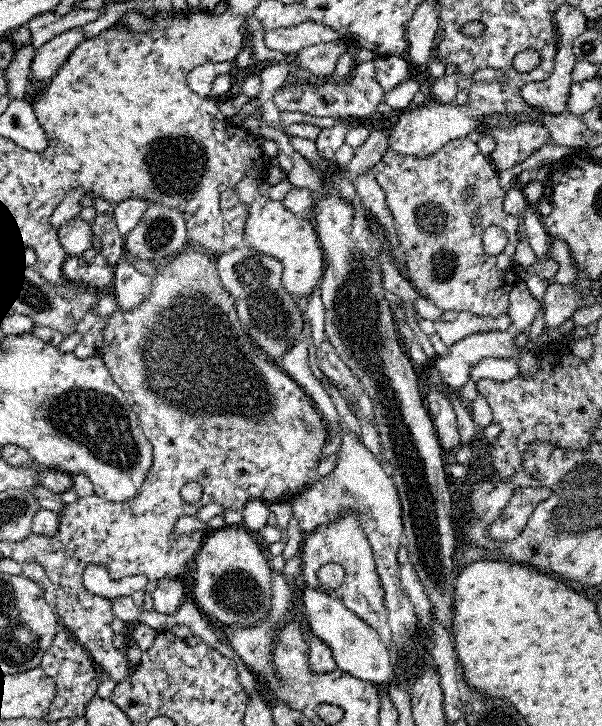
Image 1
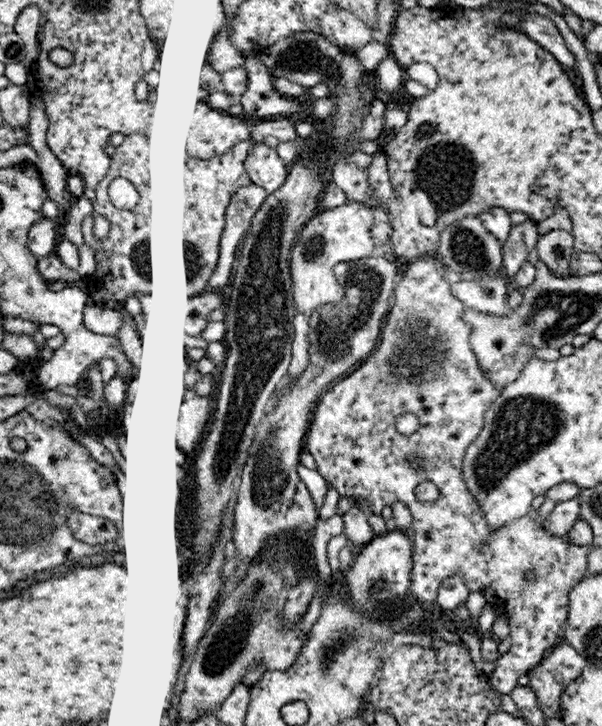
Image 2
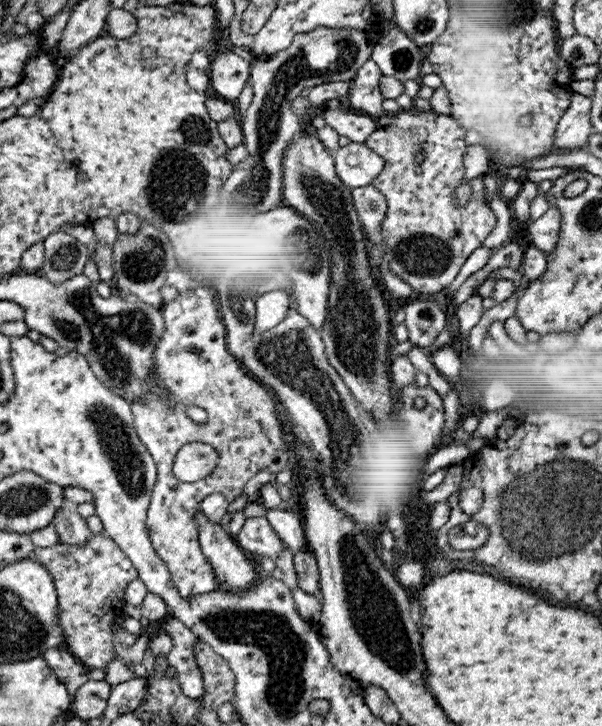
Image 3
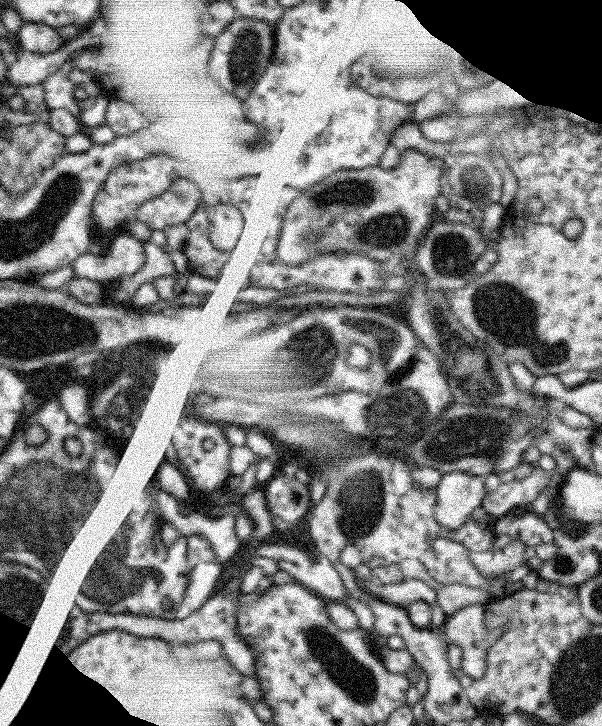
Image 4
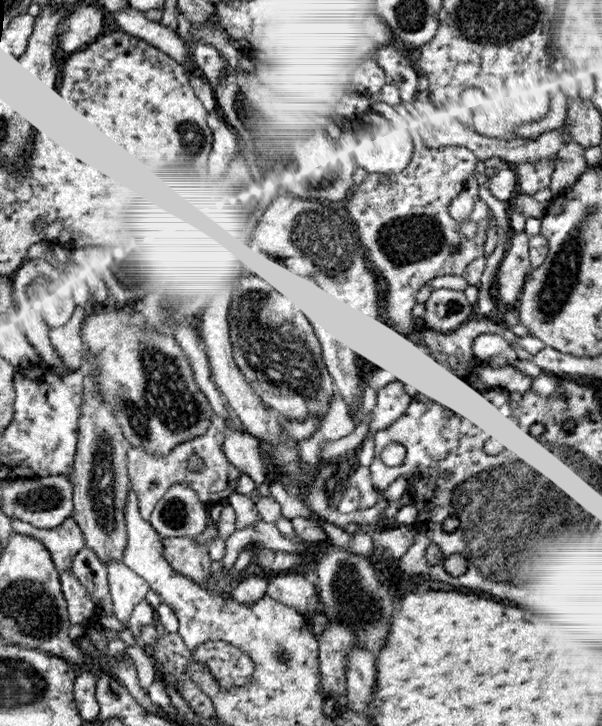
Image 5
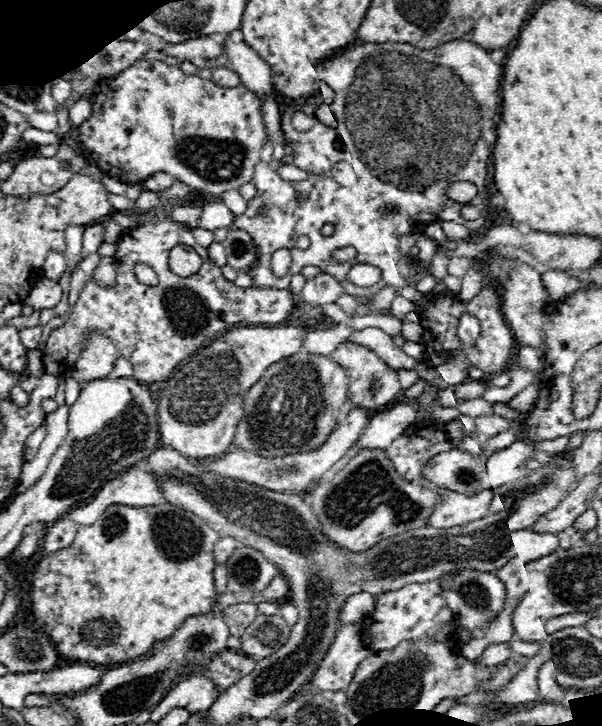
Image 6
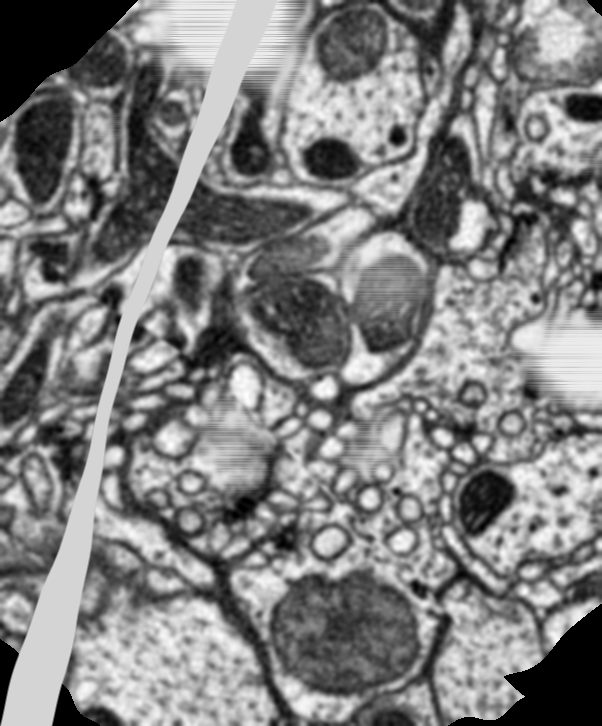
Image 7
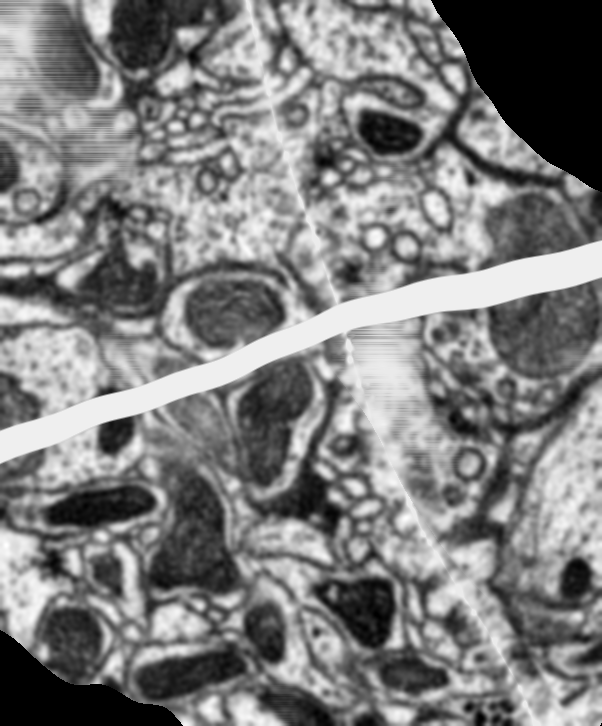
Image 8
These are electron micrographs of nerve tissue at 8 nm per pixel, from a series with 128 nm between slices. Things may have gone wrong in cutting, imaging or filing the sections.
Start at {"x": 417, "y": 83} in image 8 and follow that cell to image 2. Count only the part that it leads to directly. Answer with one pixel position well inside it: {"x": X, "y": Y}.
{"x": 7, "y": 202}

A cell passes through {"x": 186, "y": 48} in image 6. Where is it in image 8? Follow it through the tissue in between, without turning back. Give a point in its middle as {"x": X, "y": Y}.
{"x": 422, "y": 3}

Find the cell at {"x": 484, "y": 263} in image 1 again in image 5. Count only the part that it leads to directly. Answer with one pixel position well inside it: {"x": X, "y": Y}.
{"x": 403, "y": 219}

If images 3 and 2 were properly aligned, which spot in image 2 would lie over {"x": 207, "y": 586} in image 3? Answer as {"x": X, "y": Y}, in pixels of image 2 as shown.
{"x": 407, "y": 587}

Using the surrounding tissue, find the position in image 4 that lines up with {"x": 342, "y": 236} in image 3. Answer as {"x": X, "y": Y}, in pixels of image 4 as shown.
{"x": 398, "y": 451}

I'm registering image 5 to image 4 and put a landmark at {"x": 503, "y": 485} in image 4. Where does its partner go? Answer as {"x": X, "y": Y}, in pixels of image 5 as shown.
{"x": 334, "y": 124}

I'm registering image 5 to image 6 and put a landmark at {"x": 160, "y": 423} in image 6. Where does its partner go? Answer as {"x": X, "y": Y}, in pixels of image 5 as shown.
{"x": 294, "y": 196}

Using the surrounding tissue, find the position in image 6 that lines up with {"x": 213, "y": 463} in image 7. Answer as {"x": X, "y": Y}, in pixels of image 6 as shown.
{"x": 440, "y": 336}

